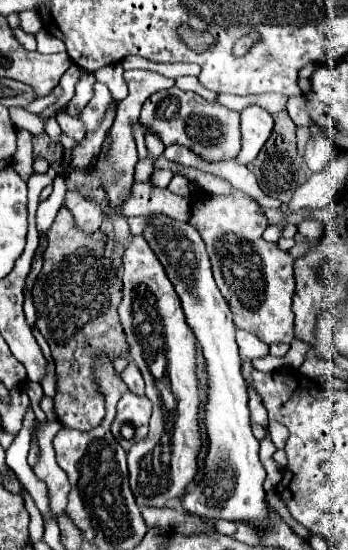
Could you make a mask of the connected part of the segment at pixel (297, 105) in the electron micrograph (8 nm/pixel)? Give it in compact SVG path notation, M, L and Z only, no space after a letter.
M297 95L297 97L291 97L289 103L287 103L287 113L289 117L297 123L297 125L311 125L311 119L309 119L309 107L307 107L307 101L303 95Z

